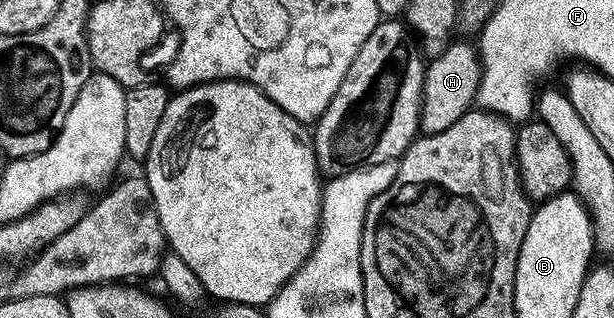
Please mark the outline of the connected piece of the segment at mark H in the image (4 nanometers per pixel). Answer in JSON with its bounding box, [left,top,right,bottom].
[421,41,481,135]

